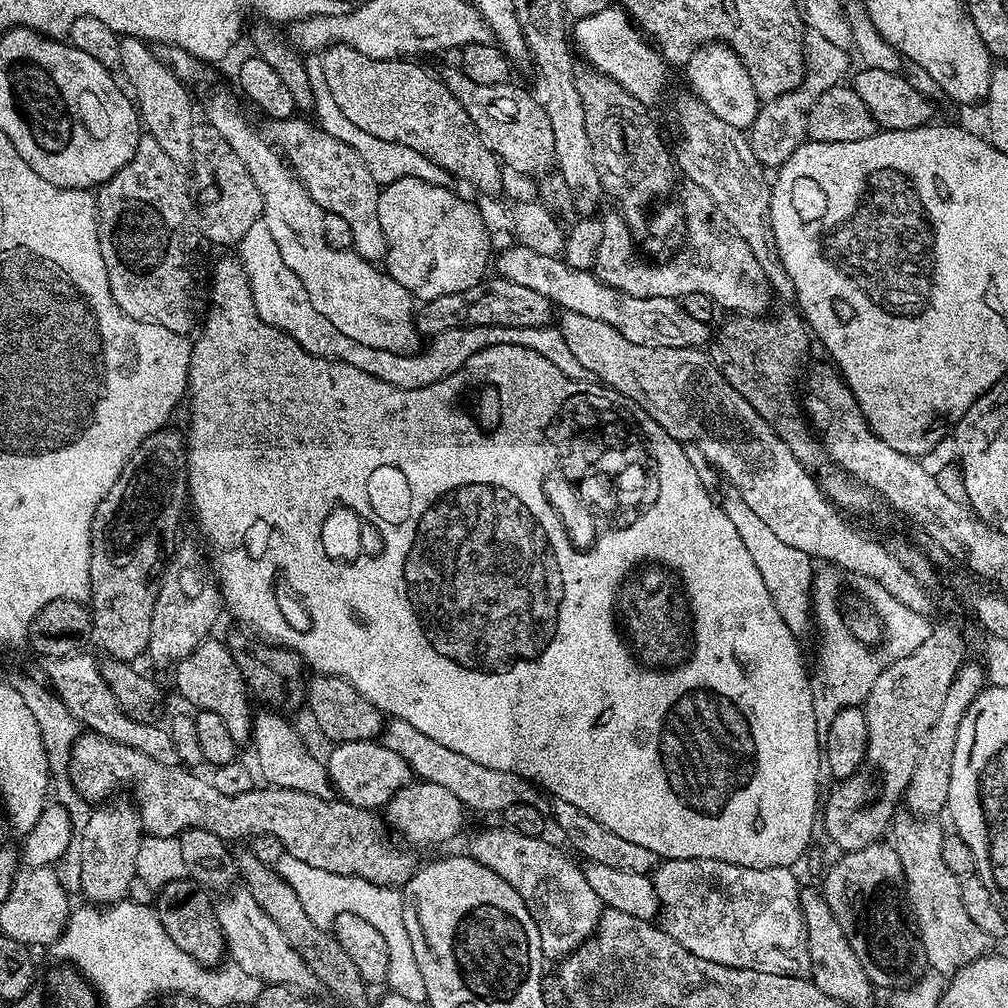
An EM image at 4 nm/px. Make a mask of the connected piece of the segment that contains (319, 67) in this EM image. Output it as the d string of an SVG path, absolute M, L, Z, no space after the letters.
M312 54L305 59L306 74L310 78L310 88L314 94L314 120L321 128L326 130L326 134L334 134L342 142L346 142L356 151L358 158L366 162L366 170L370 170L370 175L374 177L374 182L381 186L390 182L398 182L398 178L422 178L433 182L440 182L445 179L445 172L437 164L430 162L418 150L410 150L410 146L402 146L398 142L382 142L374 138L374 134L366 134L346 114L342 114L342 109L338 107L338 102L330 95L330 86L326 86L326 74L324 73L324 57L320 54Z

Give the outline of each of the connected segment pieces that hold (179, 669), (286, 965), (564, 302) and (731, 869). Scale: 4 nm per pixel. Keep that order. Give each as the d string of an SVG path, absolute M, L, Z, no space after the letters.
M209 638L202 641L185 660L175 665L175 672L176 688L186 703L193 704L193 709L201 712L218 714L238 746L247 745L251 741L254 708L248 705L248 686L223 639Z
M247 887L238 888L229 891L223 897L225 900L216 904L218 926L222 926L224 945L231 963L242 966L246 974L254 974L254 978L258 978L261 985L287 984L288 987L305 994L319 993L321 987L318 978L290 946L286 934L278 930L278 922L274 922L274 918L270 918L270 914L266 914L266 910L258 906L256 899L248 893Z
M519 242L513 245L495 257L495 275L501 280L518 282L518 286L527 286L529 290L538 290L538 294L546 294L557 309L583 314L586 318L594 318L594 322L606 322L606 326L614 326L626 342L634 342L638 346L703 349L707 340L709 343L709 325L686 314L679 299L636 298L607 285L592 270L570 267L560 256L538 254L538 250L530 250L530 246Z
M664 860L657 863L651 873L652 884L656 887L656 893L660 899L662 909L662 927L669 932L674 939L692 954L698 954L700 958L706 958L710 962L718 962L722 966L734 966L746 970L758 970L762 974L782 974L783 976L807 977L811 970L810 950L807 948L807 928L803 920L803 910L800 908L799 896L802 889L801 882L796 881L791 867L786 868L747 868L730 862L718 862L717 860Z

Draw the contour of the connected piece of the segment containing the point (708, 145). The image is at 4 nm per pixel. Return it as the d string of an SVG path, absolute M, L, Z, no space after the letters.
M703 106L695 107L684 108L676 116L680 123L680 145L674 148L677 169L685 181L697 183L722 208L727 220L742 234L743 241L758 258L775 295L788 302L795 301L794 282L790 282L790 274L786 274L786 266L782 266L774 240L770 216L772 186L769 177L764 177L765 165L758 162L751 139L741 129L730 126L730 122L722 122L722 118Z

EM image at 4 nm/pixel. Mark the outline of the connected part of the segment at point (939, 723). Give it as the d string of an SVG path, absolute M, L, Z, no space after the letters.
M965 662L961 664L958 674L954 674L954 682L950 682L950 690L946 690L946 699L942 701L942 710L938 710L938 719L930 726L930 734L922 742L922 750L918 750L918 766L914 766L914 774L910 774L910 782L906 791L906 804L911 813L921 818L932 818L935 812L945 811L950 794L950 766L954 766L954 746L958 743L958 726L962 726L962 718L966 718L966 710L978 698L978 694L986 687L983 663Z

